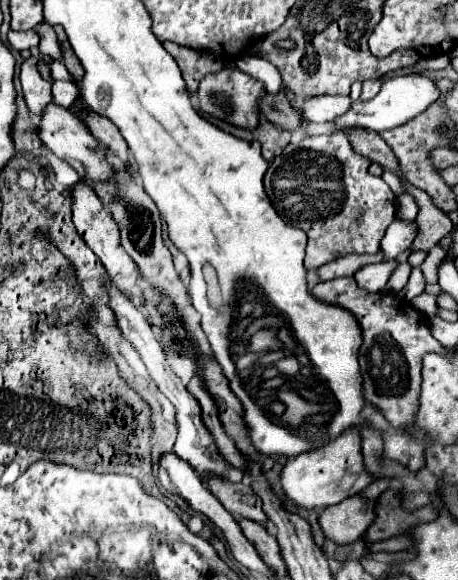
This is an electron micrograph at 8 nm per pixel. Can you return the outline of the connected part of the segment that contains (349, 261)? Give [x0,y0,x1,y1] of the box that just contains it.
[318,252,382,280]

